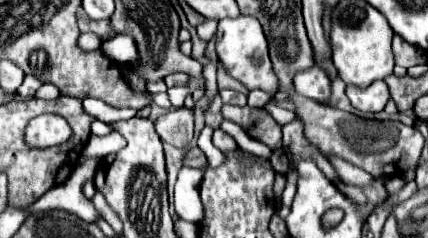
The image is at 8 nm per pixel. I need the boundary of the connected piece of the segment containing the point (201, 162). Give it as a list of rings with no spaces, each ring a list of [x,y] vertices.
[[[192,147],[192,149],[188,149],[186,155],[184,155],[184,167],[206,169],[206,167],[208,167],[208,159],[206,159],[206,155],[204,155],[198,147]]]

